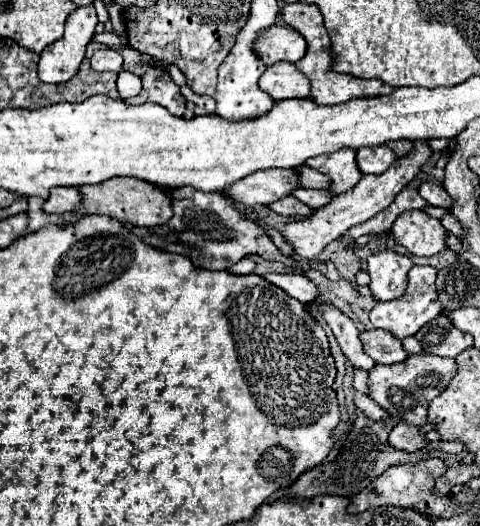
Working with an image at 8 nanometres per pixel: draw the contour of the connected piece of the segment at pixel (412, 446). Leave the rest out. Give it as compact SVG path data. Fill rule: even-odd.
M404 420L398 422L392 428L390 442L392 442L392 446L396 446L400 450L406 450L406 452L418 452L418 450L426 450L428 448L426 434L422 434L418 426L406 424Z

